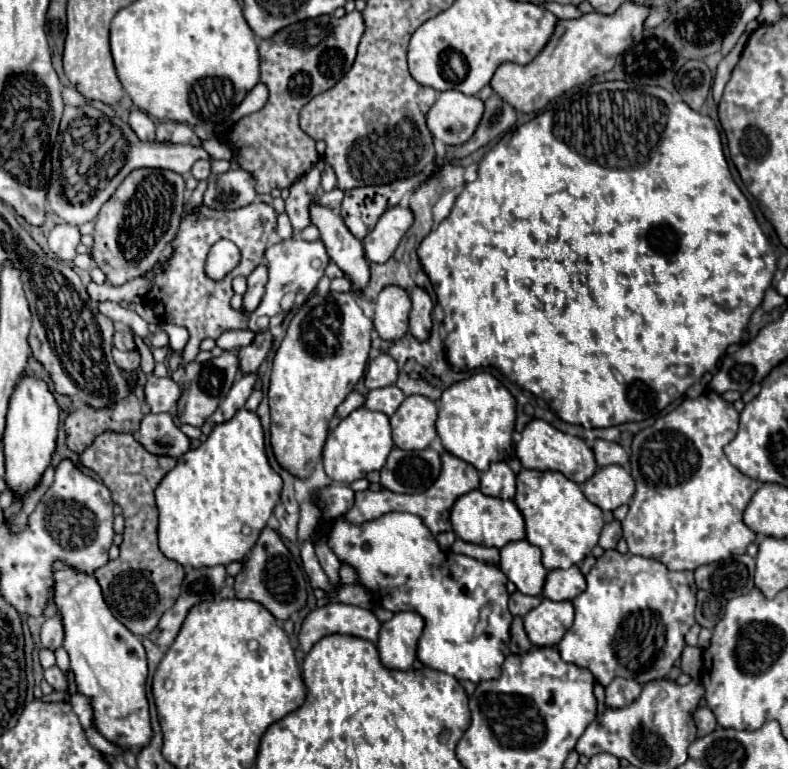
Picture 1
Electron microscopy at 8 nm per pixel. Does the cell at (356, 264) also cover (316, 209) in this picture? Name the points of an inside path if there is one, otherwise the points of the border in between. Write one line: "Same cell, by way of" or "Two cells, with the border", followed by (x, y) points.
Same cell, by way of (338, 256)

